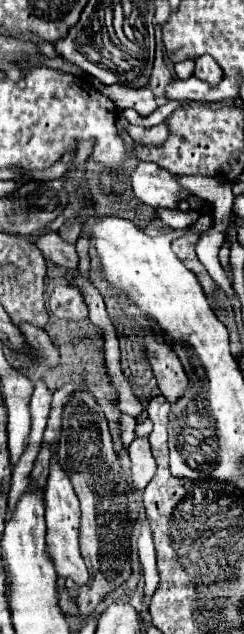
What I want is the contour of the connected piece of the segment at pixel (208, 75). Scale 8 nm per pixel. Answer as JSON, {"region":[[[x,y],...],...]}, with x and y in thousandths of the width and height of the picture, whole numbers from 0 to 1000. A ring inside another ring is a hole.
{"region":[[[824,88],[816,95],[799,95],[799,120],[816,126],[840,126],[857,132],[898,132],[914,123],[914,110],[898,107],[898,101],[881,98],[873,88]]]}

